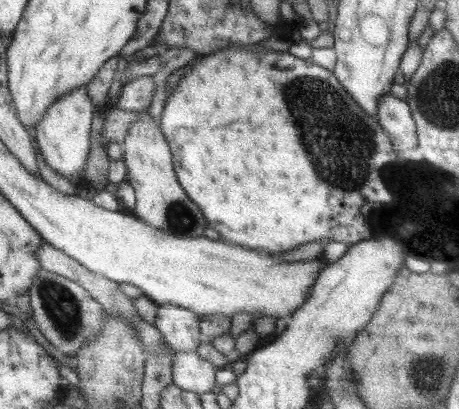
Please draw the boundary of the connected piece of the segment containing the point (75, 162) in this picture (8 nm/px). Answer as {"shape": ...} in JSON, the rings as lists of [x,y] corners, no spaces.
{"shape":[[[81,86],[53,102],[37,125],[35,142],[41,156],[52,170],[67,179],[79,176],[85,170],[86,159],[91,149],[91,126],[94,113],[94,105],[88,98],[87,88]]]}

